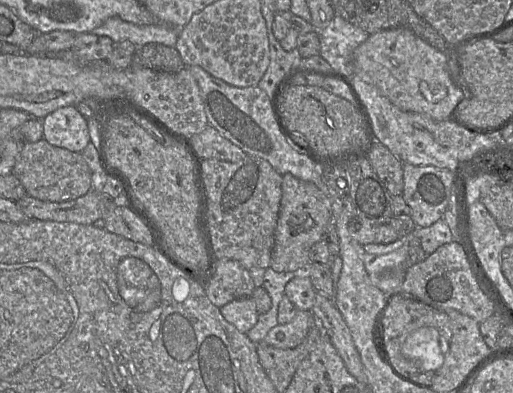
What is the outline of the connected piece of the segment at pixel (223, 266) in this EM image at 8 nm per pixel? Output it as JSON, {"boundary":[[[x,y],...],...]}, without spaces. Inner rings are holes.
{"boundary":[[[221,259],[204,289],[212,304],[220,308],[234,300],[252,297],[255,288],[249,270],[234,260]]]}

